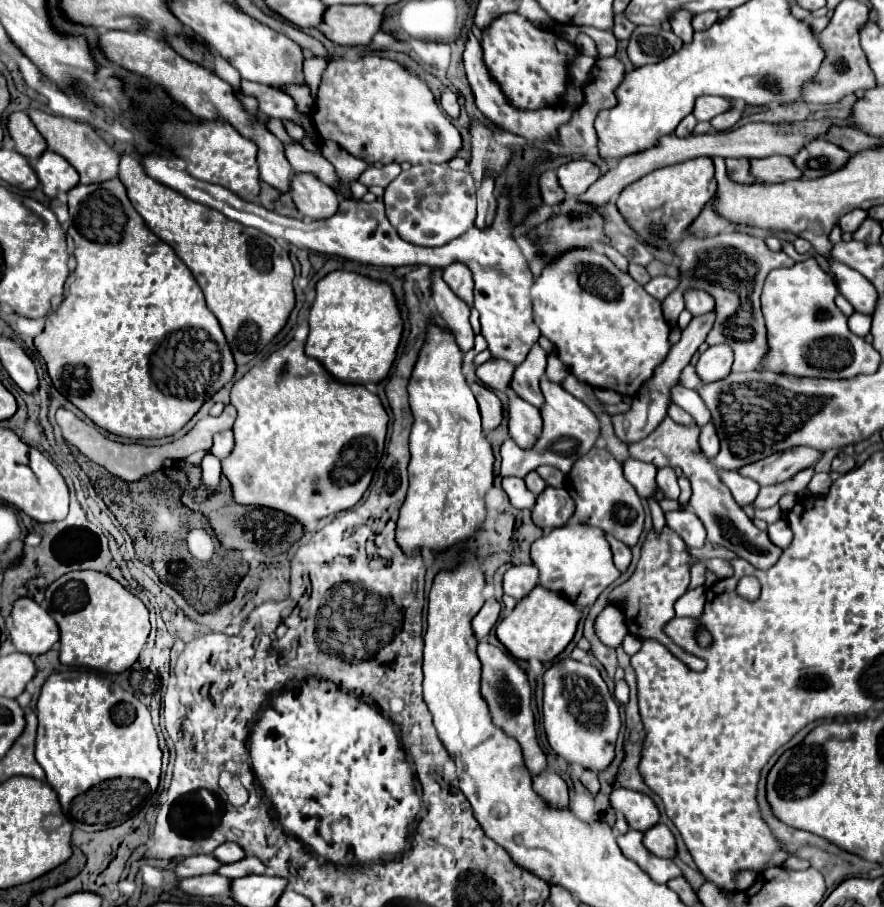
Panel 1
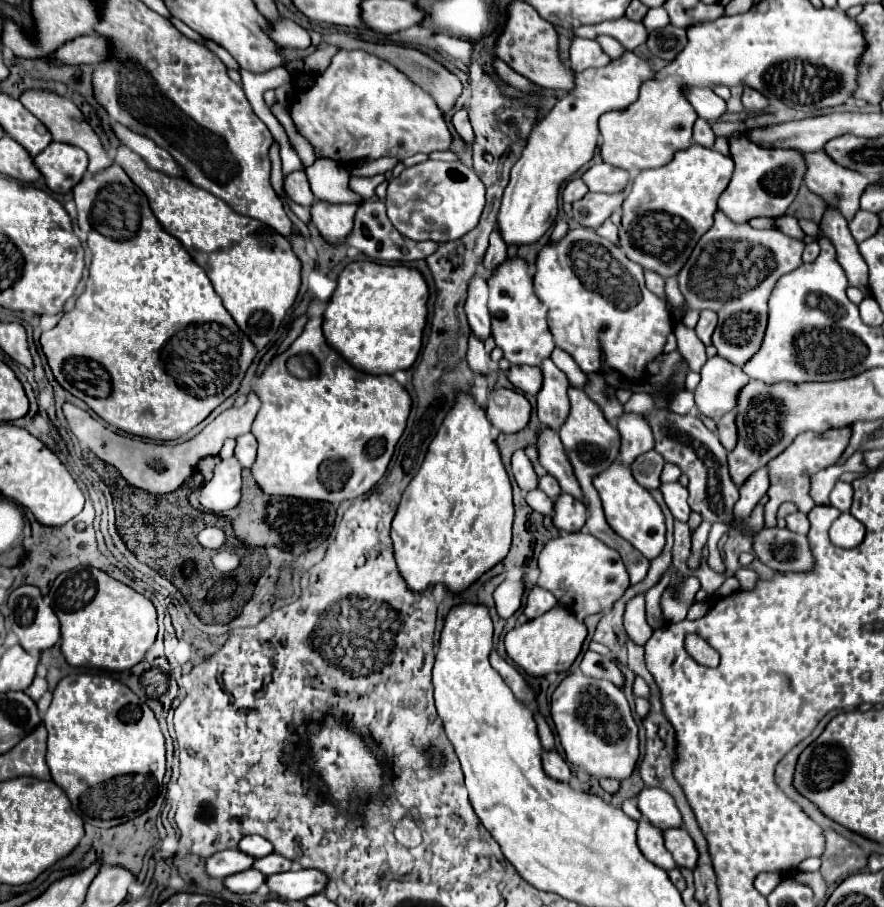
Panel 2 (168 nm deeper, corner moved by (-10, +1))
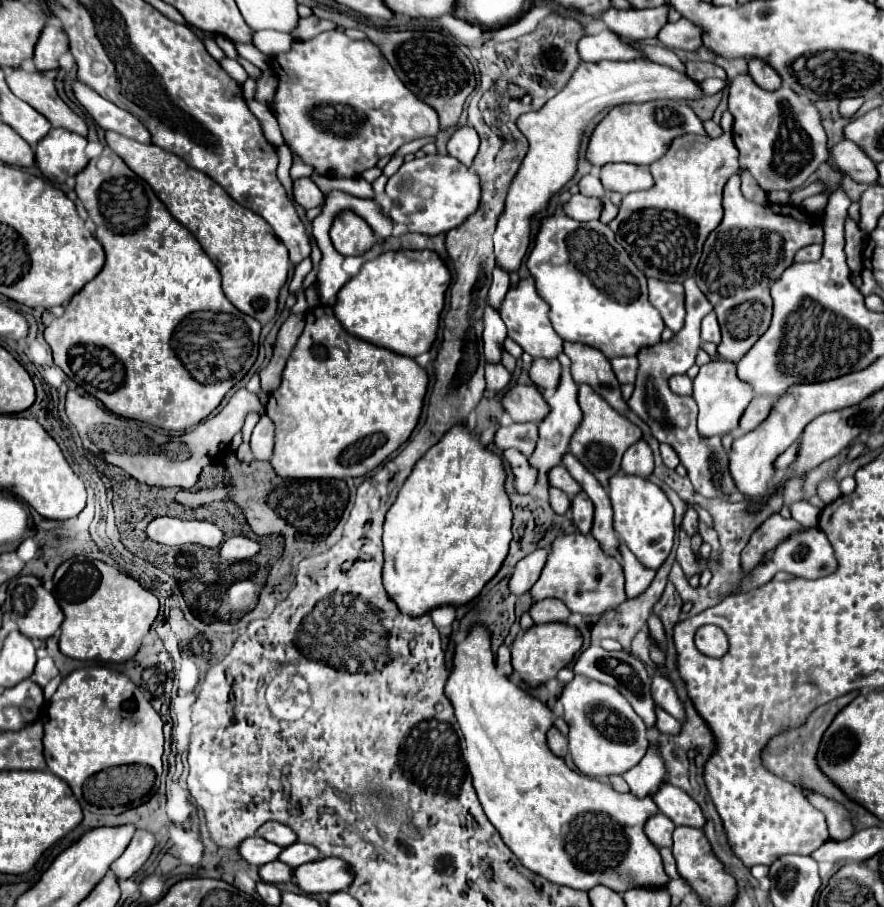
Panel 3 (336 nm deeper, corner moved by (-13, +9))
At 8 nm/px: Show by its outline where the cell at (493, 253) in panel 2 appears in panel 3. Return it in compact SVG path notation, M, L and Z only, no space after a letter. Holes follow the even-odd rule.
M495 267L493 271L493 283L491 283L491 291L489 291L489 303L495 311L501 309L501 303L507 295L509 289L509 275L505 275L505 271L501 271L499 267Z

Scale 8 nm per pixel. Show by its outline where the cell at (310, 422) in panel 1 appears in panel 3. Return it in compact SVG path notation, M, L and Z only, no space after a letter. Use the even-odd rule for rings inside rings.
M319 305L315 307L315 313L307 313L305 315L305 331L299 337L287 365L283 371L283 381L279 385L279 389L275 389L271 393L271 401L267 403L267 415L273 417L275 423L275 451L271 457L271 465L277 471L277 475L281 477L307 477L307 479L349 479L349 477L361 477L367 475L369 471L373 471L379 463L383 463L395 449L399 449L399 445L403 445L409 435L413 433L419 417L421 417L421 409L423 409L423 401L425 401L425 393L427 393L427 385L429 385L429 375L427 371L417 365L417 361L413 357L405 357L405 355L397 355L389 349L377 347L369 341L363 341L351 333L347 333L343 329L343 325L337 321L335 313L331 307Z

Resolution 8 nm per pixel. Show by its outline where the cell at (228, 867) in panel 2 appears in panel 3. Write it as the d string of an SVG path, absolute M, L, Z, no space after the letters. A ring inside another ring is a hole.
M249 837L245 839L245 843L239 845L239 853L245 861L249 861L251 865L263 865L263 863L271 863L279 857L279 853L283 851L283 847L263 839L263 837Z

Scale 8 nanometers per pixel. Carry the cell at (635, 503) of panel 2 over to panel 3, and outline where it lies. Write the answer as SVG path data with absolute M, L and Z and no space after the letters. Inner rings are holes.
M617 473L609 485L609 499L613 503L613 527L619 539L629 547L629 551L637 557L637 561L647 567L655 569L669 557L673 547L675 527L673 527L673 505L669 503L667 495L649 479L633 477L625 473Z

